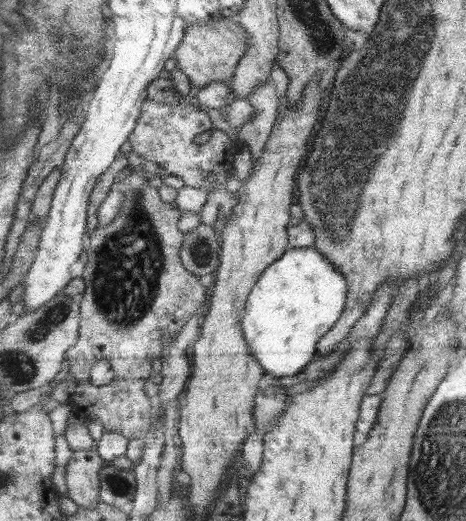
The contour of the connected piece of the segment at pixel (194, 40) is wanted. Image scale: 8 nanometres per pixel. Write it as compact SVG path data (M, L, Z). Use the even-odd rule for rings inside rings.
M233 19L213 21L211 25L189 25L185 29L183 41L175 51L177 67L196 87L206 87L212 81L225 82L235 75L235 67L246 54L249 46L246 30Z

